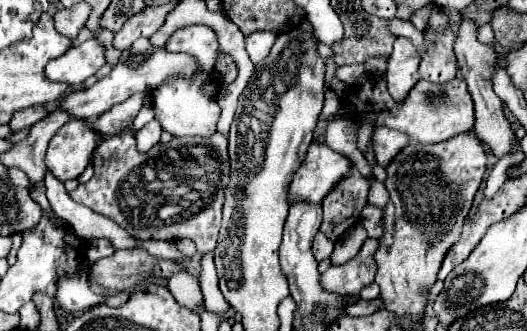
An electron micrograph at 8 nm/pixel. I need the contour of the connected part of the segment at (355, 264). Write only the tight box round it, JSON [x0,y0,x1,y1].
[322,237,376,297]

